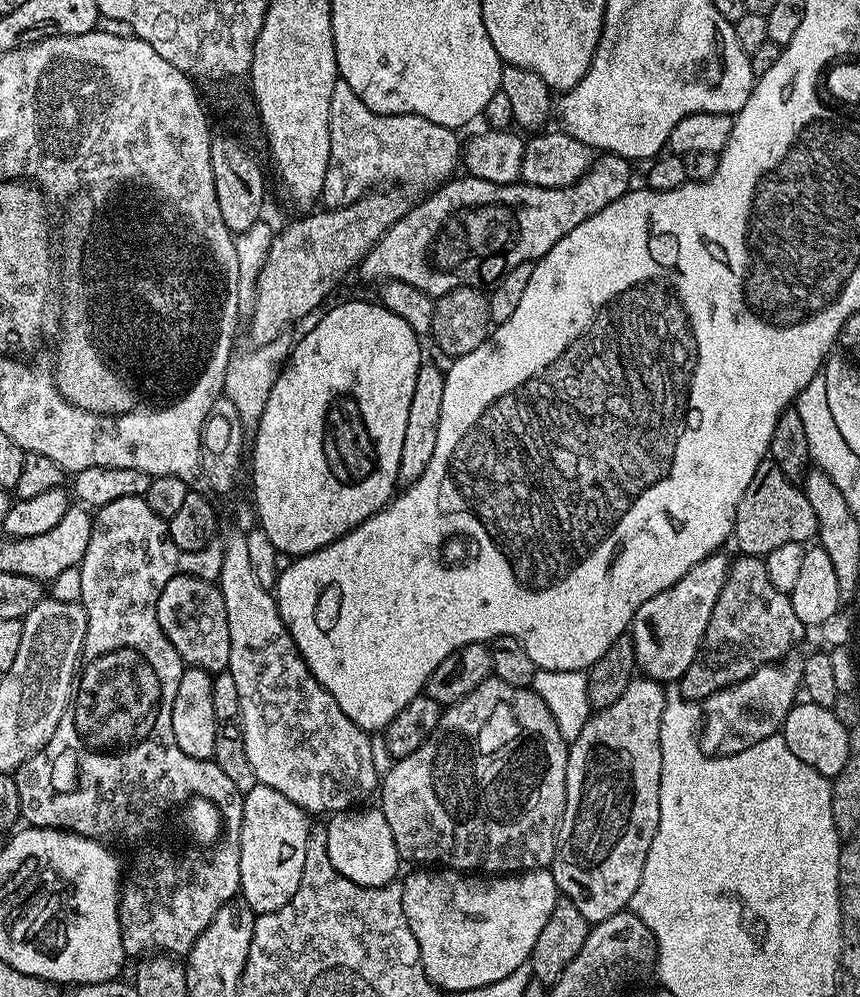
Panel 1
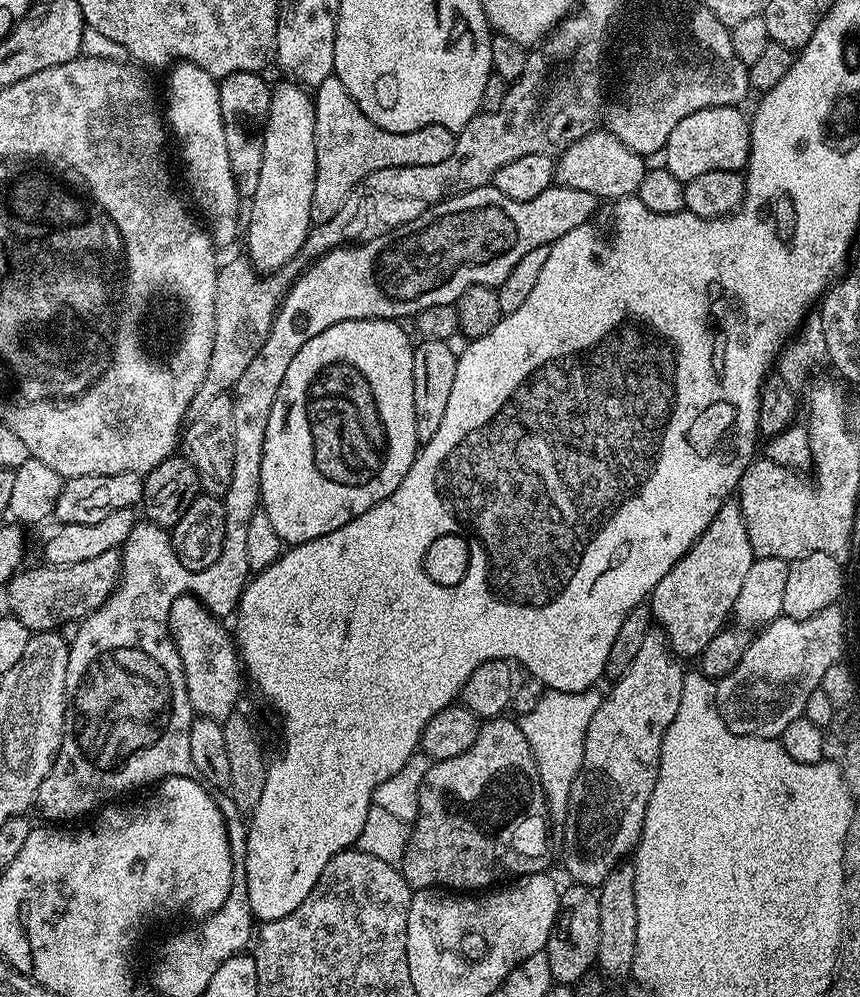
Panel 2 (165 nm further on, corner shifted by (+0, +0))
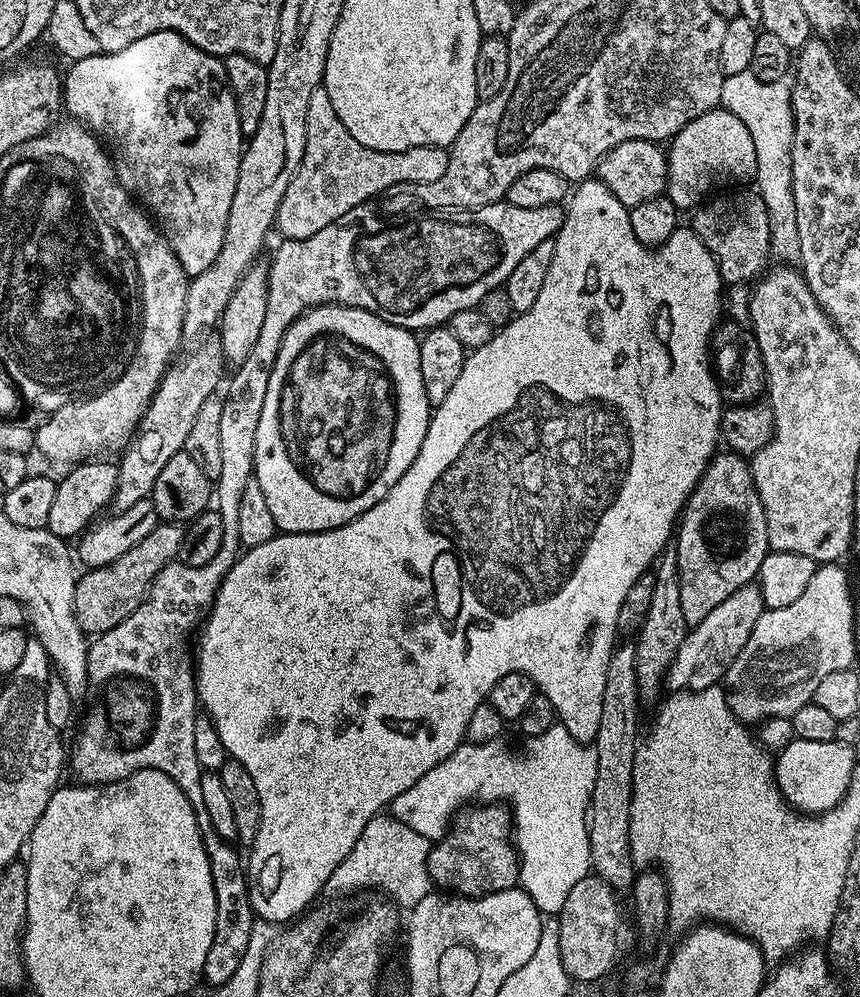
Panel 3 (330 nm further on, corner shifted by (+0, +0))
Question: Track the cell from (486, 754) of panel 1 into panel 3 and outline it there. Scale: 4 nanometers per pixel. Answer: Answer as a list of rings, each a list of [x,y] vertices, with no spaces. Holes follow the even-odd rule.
[[[500,802],[461,808],[444,839],[429,847],[428,873],[437,889],[458,896],[479,898],[517,887],[520,857],[516,855],[511,811]]]

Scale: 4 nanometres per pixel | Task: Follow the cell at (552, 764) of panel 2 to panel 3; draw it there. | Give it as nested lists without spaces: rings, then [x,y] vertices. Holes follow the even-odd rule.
[[[559,722],[550,726],[545,733],[531,737],[527,743],[521,756],[511,756],[500,740],[458,745],[450,758],[438,762],[434,770],[426,770],[426,774],[414,782],[410,790],[404,790],[392,800],[390,815],[410,826],[410,830],[422,834],[422,838],[429,842],[439,842],[447,834],[450,821],[469,802],[507,801],[512,813],[516,855],[520,857],[519,887],[524,889],[541,914],[552,918],[562,910],[570,890],[592,872],[588,818],[594,794],[594,778],[598,778],[598,754],[595,747],[578,743],[570,730]]]

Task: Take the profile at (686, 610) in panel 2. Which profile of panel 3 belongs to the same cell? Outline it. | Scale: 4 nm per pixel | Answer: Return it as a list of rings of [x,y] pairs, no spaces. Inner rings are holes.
[[[727,450],[713,456],[696,489],[688,495],[674,532],[674,547],[682,590],[682,618],[690,626],[702,622],[734,590],[759,577],[762,562],[770,551],[768,531],[766,514],[745,457]]]

